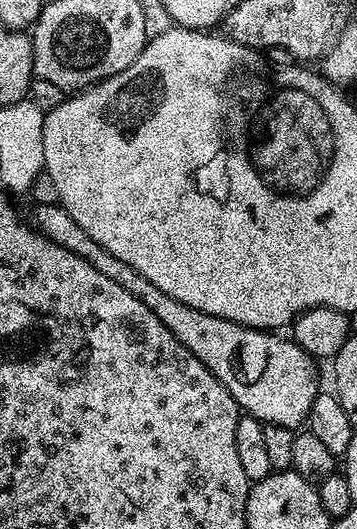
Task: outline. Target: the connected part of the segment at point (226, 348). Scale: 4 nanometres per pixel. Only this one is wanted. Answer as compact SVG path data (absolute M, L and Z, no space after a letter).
M58 203L39 205L29 217L30 224L44 233L53 243L65 247L65 251L73 251L73 255L81 255L101 275L113 279L120 287L125 287L129 295L141 299L161 323L181 344L184 345L217 380L224 385L239 404L246 416L255 417L268 425L280 425L298 430L306 422L309 411L313 407L313 399L321 392L319 373L315 370L316 358L310 357L294 339L287 341L283 335L271 331L248 329L236 321L226 321L217 315L209 315L205 311L197 311L177 299L173 295L165 295L161 287L153 287L145 275L133 271L129 263L121 263L117 255L105 251L101 243L97 243L81 228L77 219L69 215Z

